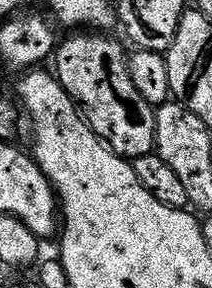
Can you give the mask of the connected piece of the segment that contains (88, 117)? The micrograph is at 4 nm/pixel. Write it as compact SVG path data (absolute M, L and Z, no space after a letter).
M77 30L65 41L58 43L55 48L55 75L59 83L63 86L65 93L73 99L80 113L85 118L85 123L90 130L105 143L115 154L126 158L142 156L154 151L153 142L153 117L155 115L154 105L148 104L139 94L135 86L133 76L129 72L129 62L127 59L126 45L116 40L113 34L90 34L85 30Z

